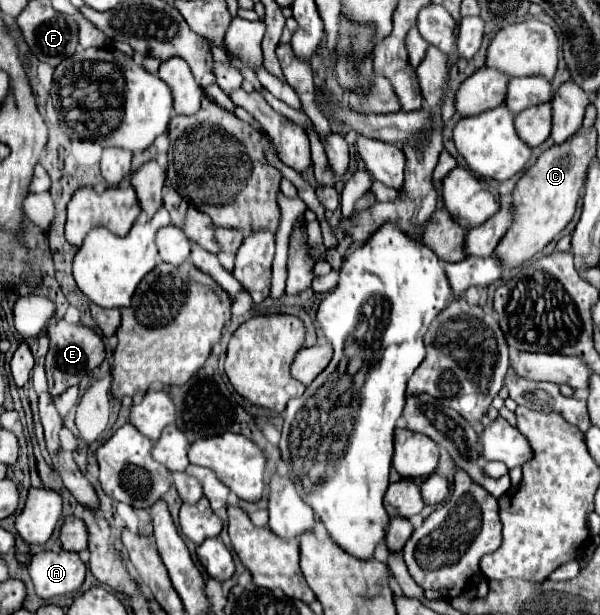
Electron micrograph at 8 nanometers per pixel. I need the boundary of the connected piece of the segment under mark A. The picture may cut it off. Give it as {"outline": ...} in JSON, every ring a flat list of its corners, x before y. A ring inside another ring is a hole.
{"outline":[[39,551,33,555,27,569,35,585,35,593,41,599,75,593,87,573,85,563,71,551]]}

